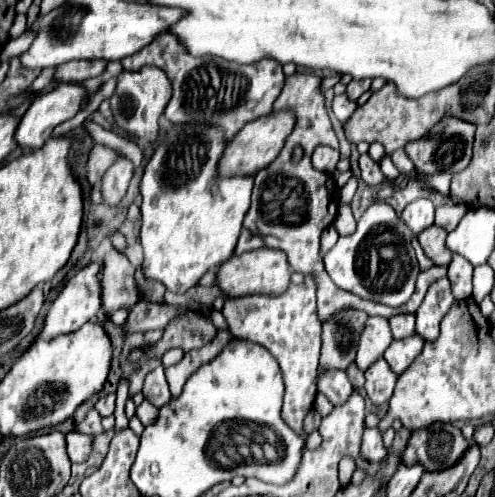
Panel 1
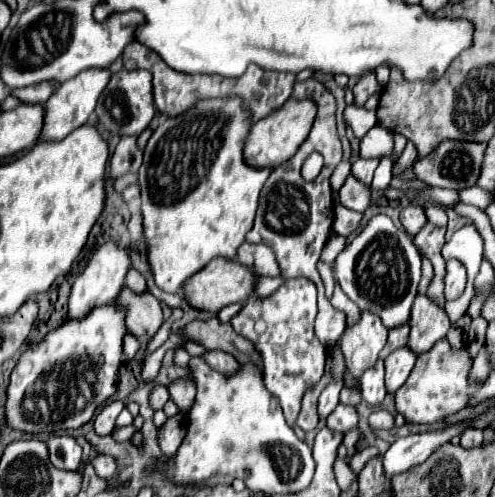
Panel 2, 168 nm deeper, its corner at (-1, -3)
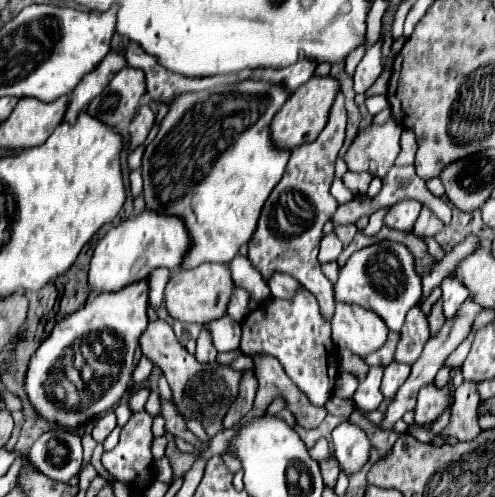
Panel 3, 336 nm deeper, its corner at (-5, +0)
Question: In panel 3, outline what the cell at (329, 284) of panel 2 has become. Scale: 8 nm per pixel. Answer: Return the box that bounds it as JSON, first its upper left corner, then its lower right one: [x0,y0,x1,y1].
[331,304,389,358]

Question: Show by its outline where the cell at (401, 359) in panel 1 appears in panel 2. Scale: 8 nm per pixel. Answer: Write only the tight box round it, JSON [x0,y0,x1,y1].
[385,347,415,393]

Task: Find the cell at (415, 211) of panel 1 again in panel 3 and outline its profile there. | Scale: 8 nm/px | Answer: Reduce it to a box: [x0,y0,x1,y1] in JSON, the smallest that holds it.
[385,200,421,230]

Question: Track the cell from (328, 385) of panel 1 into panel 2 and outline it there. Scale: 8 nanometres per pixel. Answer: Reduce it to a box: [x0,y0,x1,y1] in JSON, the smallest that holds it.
[327,405,357,435]

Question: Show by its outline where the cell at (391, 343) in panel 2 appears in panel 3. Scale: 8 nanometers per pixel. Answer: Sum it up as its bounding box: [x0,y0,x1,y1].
[365,332,399,366]

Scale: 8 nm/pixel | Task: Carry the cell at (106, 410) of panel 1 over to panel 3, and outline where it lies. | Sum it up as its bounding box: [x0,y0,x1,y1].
[93,410,117,442]

